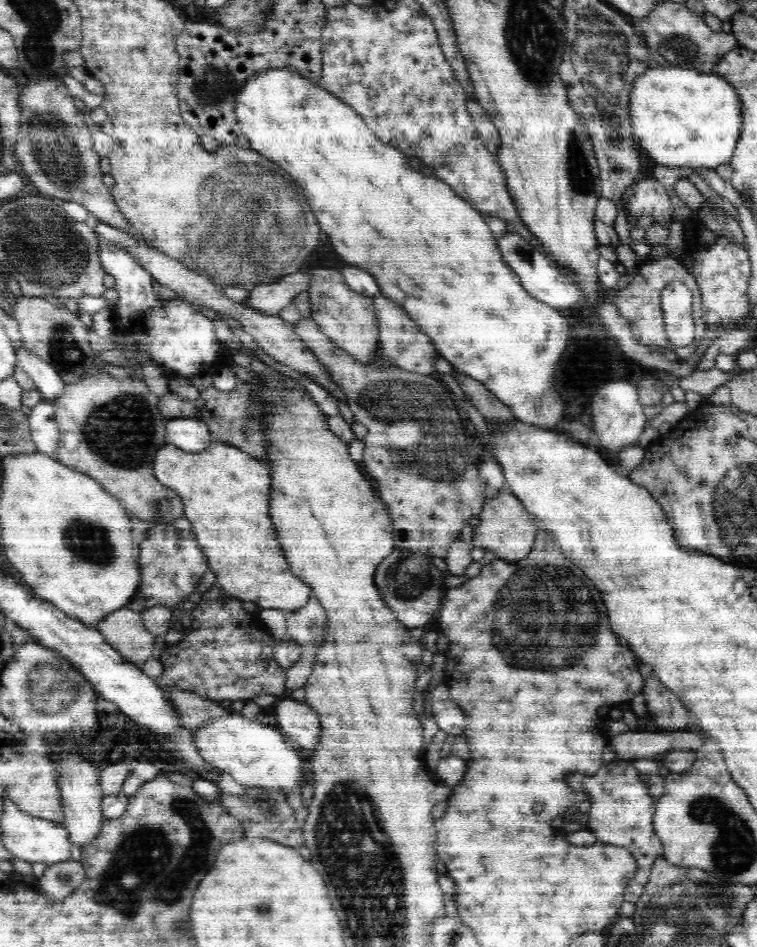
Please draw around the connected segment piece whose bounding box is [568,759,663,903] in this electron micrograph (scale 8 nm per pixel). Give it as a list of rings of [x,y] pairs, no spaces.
[[[616,759],[603,764],[598,774],[592,778],[574,774],[572,778],[568,778],[568,786],[588,790],[588,801],[591,803],[588,830],[592,831],[597,842],[624,847],[634,855],[637,864],[636,874],[624,888],[624,900],[635,903],[644,892],[652,864],[659,856],[663,856],[662,843],[657,838],[652,824],[655,802],[646,788],[646,783],[640,782],[638,770],[632,768],[632,764],[628,764],[625,759]]]

